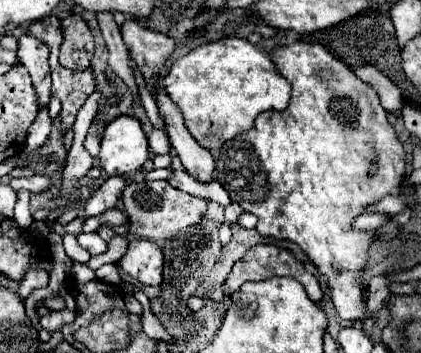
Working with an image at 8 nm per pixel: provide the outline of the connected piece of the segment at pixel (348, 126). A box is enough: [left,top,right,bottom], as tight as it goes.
[216,41,404,321]

